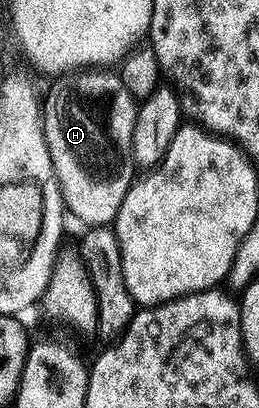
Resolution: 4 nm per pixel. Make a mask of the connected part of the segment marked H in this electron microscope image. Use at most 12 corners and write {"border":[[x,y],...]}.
{"border":[[119,73],[42,98],[65,211],[115,223],[134,181],[137,99]]}

